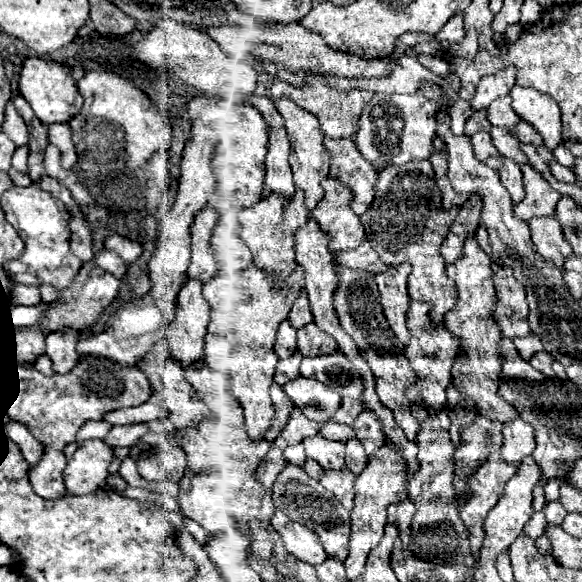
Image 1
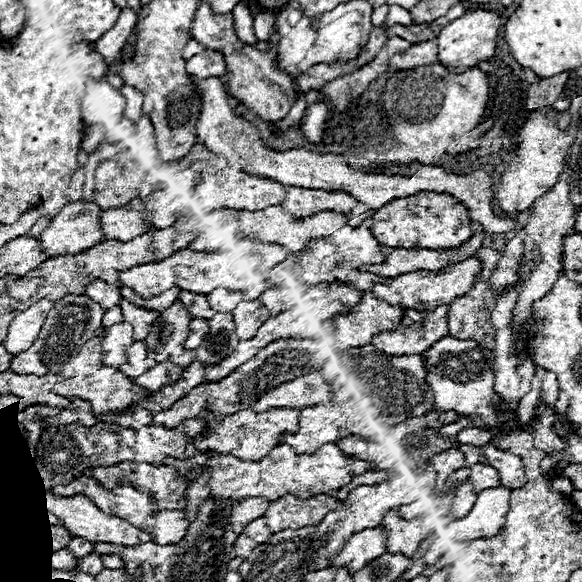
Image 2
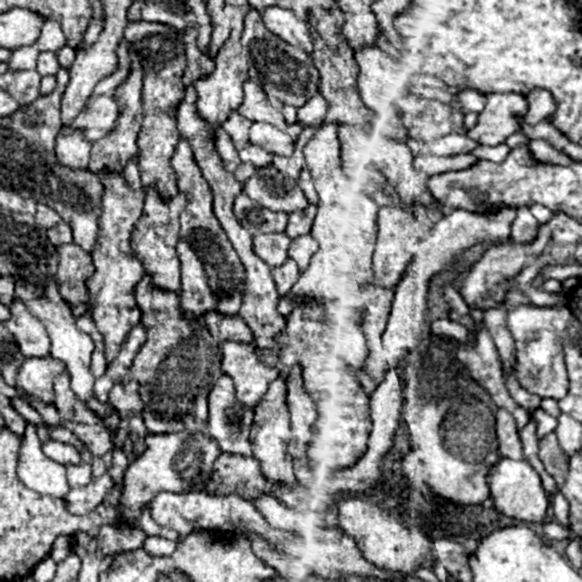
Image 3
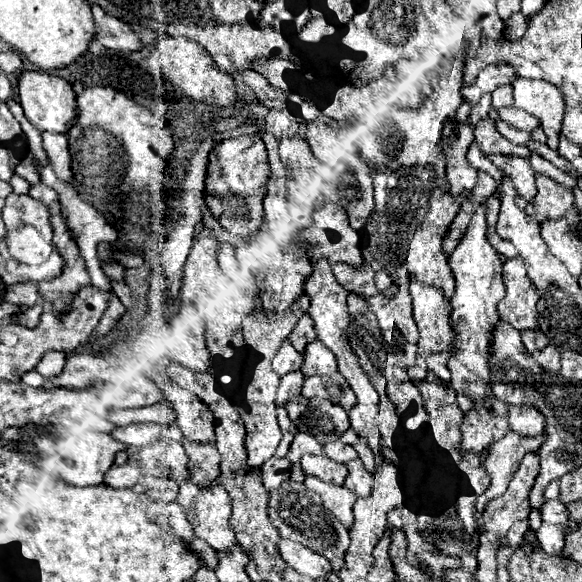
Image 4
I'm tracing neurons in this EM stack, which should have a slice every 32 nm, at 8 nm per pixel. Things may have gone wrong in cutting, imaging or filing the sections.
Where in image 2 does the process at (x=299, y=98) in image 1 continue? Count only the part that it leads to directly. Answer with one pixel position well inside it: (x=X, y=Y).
(x=468, y=318)

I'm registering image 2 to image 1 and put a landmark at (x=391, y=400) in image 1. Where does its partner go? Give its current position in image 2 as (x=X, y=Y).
(x=197, y=397)

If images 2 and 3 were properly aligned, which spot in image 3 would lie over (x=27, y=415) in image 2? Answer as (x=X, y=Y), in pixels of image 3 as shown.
(x=200, y=18)

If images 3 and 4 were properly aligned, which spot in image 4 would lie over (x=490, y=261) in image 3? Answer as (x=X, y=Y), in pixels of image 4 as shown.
(x=85, y=328)

